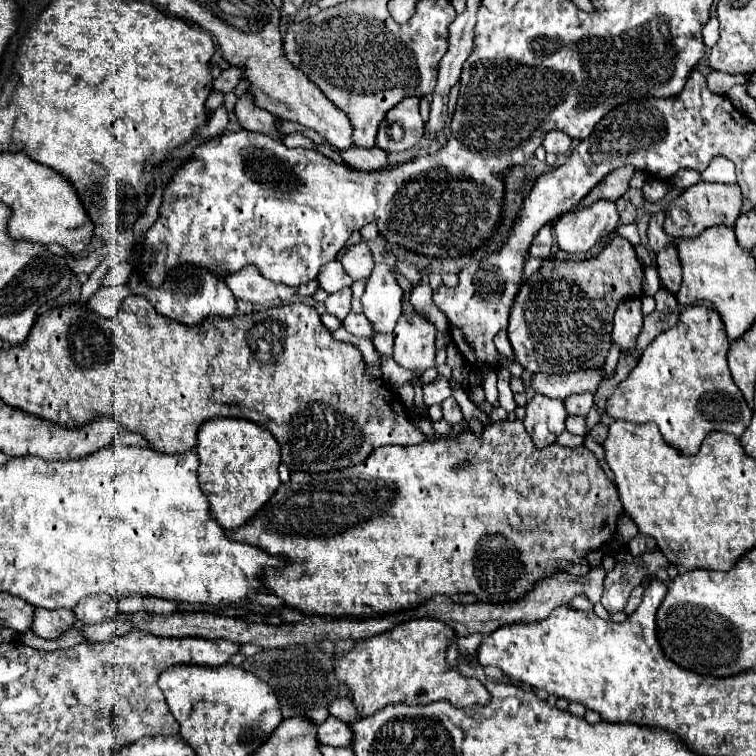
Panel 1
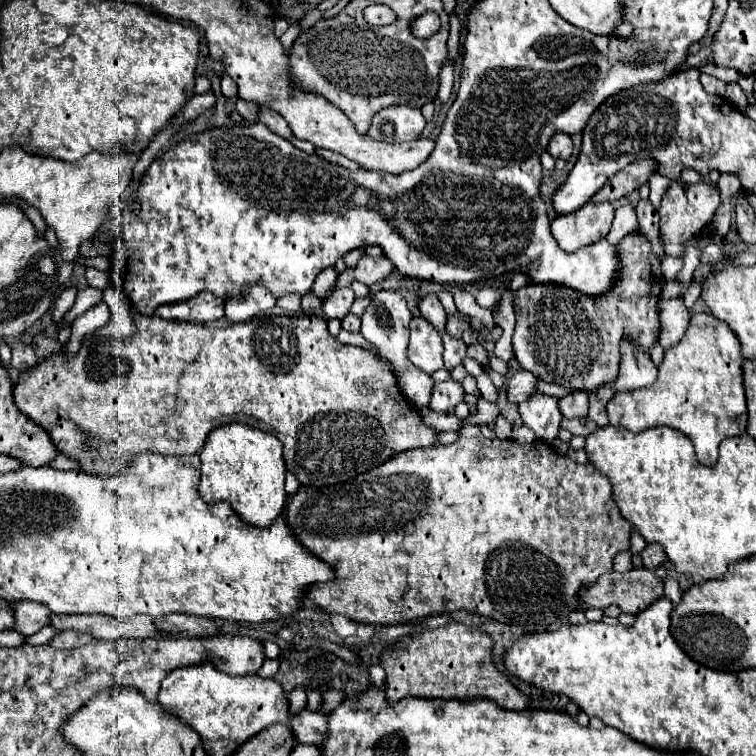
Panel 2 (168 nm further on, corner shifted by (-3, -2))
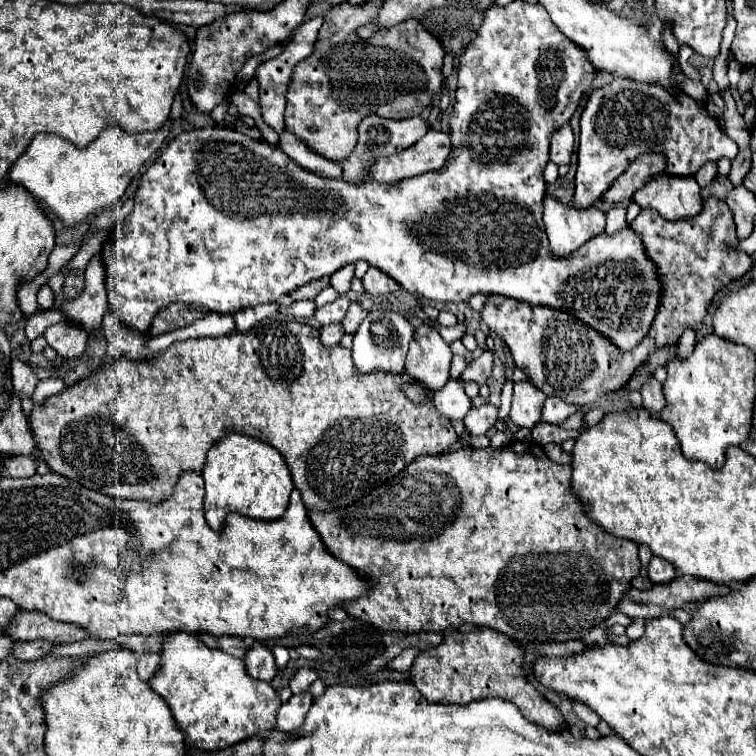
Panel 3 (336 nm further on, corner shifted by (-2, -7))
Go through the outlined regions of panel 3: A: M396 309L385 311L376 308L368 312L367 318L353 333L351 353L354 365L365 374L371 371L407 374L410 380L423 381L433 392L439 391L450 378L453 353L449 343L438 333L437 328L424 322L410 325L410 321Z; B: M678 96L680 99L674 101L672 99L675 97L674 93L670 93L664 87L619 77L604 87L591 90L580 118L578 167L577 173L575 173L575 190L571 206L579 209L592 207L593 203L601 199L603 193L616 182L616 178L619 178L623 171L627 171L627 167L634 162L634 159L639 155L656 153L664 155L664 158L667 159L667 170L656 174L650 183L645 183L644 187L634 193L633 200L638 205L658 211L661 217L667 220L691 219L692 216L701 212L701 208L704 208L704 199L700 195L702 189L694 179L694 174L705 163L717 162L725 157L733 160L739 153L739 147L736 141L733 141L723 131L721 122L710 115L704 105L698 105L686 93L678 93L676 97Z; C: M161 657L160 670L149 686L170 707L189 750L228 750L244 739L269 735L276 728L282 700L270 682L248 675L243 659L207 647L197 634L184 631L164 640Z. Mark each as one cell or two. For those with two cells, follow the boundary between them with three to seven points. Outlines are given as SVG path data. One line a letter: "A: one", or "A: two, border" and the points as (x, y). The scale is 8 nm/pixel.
A: two, border (415, 325), (404, 361), (405, 373)
B: two, border (666, 171), (668, 174), (693, 176)
C: one

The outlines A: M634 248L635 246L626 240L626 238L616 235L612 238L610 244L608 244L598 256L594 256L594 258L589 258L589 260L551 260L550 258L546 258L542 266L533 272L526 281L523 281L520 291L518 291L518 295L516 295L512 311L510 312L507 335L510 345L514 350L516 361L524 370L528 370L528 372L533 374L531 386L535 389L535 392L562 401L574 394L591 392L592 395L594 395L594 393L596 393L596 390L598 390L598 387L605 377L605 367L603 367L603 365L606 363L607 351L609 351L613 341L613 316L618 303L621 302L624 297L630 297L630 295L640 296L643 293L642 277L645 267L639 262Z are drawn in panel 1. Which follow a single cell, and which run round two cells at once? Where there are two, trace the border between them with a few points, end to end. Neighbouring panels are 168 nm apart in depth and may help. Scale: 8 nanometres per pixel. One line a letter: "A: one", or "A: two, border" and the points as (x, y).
A: two, border (602, 367), (584, 367), (575, 371), (553, 374), (536, 372), (533, 375)

